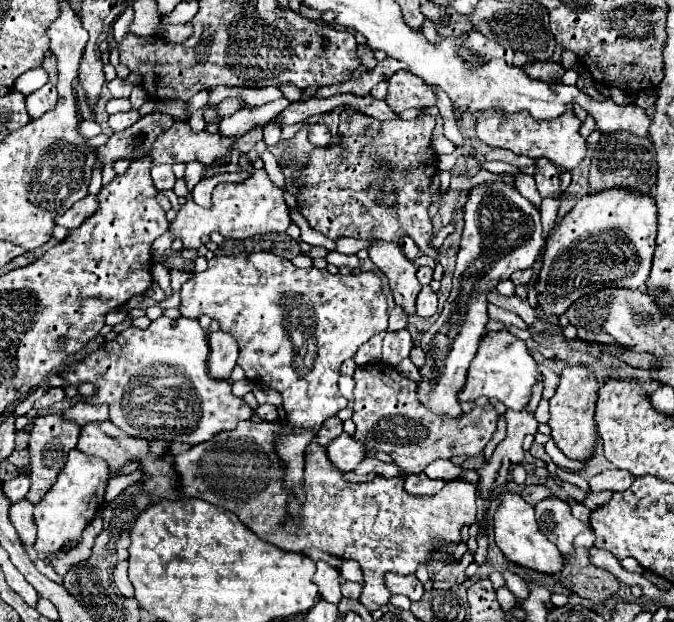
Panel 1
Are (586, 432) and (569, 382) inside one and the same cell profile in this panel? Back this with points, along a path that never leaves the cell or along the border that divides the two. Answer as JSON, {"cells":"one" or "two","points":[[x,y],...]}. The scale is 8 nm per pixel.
{"cells":"one","points":[[579,406]]}

